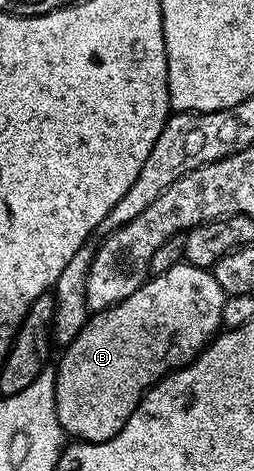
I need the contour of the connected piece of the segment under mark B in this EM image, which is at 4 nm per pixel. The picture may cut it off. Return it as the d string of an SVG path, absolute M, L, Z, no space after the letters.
M181 261L178 265L166 269L166 273L152 275L149 280L149 283L142 284L137 291L135 289L129 290L121 298L125 298L121 303L116 303L113 307L108 307L105 311L98 312L97 315L95 312L89 318L88 324L82 329L82 333L78 333L78 337L74 337L74 341L63 348L64 356L61 357L60 364L55 364L54 370L56 372L56 412L58 413L58 421L62 425L65 436L82 443L101 443L110 437L114 437L126 425L127 419L134 413L140 399L169 372L176 370L176 368L187 367L216 338L221 330L222 305L226 296L209 268L195 267Z

